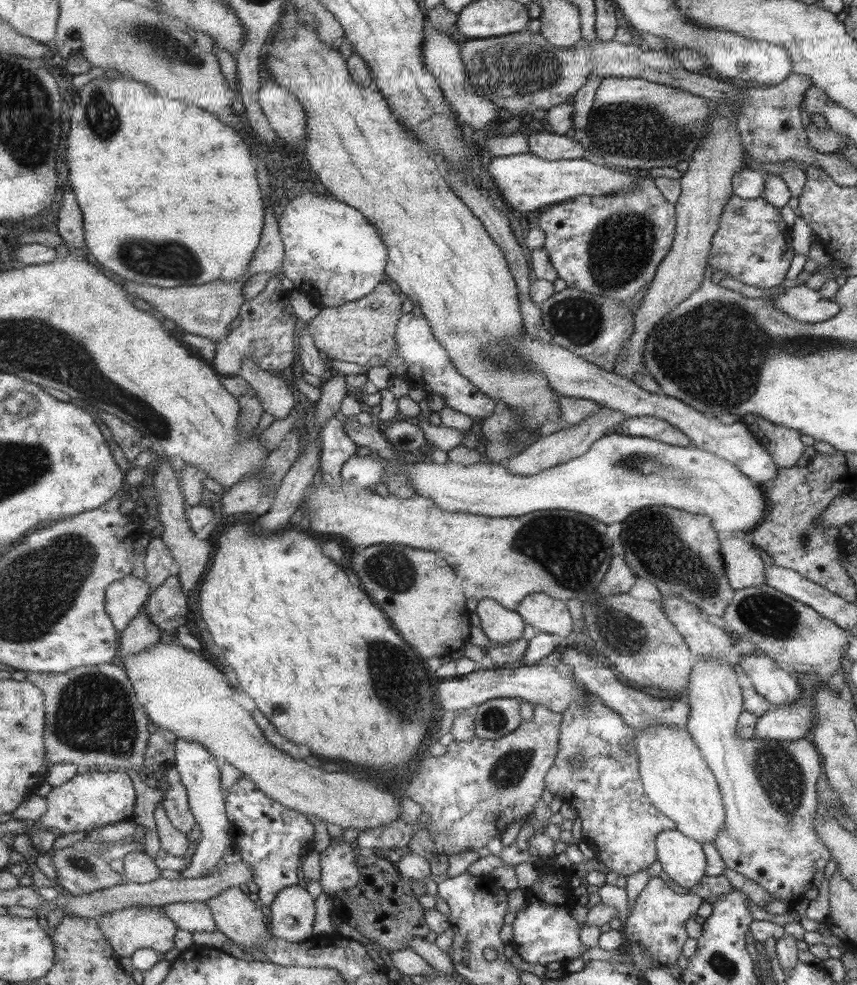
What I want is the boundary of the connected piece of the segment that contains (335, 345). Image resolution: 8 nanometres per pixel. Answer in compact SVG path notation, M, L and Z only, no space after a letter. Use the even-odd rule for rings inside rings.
M379 284L371 293L357 300L345 302L341 306L320 308L320 311L305 323L306 331L313 341L313 346L324 358L353 362L367 370L369 358L378 356L382 365L388 356L394 353L396 322L399 321L401 298L387 286Z

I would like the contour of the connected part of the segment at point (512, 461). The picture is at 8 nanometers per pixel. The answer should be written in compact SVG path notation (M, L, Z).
M598 405L597 412L583 418L576 425L559 429L554 433L545 436L539 436L531 445L523 449L517 456L511 457L505 461L504 467L513 474L518 475L534 475L543 469L569 462L575 458L579 458L582 454L588 452L592 446L592 442L597 441L605 435L605 430L616 428L619 424L623 424L627 418L617 410L611 410L611 407Z

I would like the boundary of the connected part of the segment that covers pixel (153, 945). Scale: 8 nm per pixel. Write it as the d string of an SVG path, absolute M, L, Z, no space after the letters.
M132 906L123 911L108 912L99 916L97 920L121 957L132 957L138 948L150 948L159 954L165 954L174 948L176 923L160 912L159 906Z

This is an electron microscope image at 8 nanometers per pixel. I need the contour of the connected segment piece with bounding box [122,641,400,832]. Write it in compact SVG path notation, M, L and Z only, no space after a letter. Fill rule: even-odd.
M176 641L171 645L163 645L159 642L155 647L149 647L141 653L122 660L137 699L140 700L141 706L144 706L149 720L157 728L170 730L177 739L184 738L191 742L198 742L211 756L239 769L243 777L256 783L256 786L269 798L299 811L314 821L338 824L343 829L356 828L358 832L365 832L370 828L398 819L400 799L395 795L378 790L374 783L356 779L350 772L330 773L322 771L319 767L307 766L301 759L293 759L284 751L273 747L264 737L260 727L255 726L251 714L233 702L231 698L233 692L227 690L229 686L221 680L221 672L215 666L211 666L207 660L195 656L193 652L185 652L185 649Z

